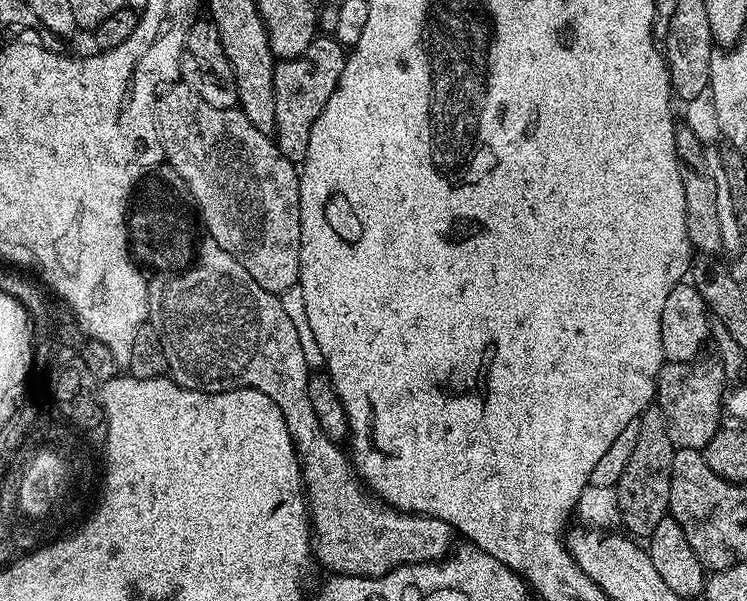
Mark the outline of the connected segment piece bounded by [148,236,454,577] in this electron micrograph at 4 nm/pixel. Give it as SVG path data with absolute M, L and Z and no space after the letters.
M212 237L203 239L190 267L182 273L160 278L160 281L153 279L148 286L148 322L164 344L171 379L181 388L199 392L229 392L235 388L262 390L266 398L280 407L304 476L312 550L318 564L329 568L329 573L337 576L384 576L407 564L431 564L445 559L454 548L453 528L433 516L400 512L376 499L357 476L345 449L343 452L337 441L326 438L322 422L318 422L318 414L314 414L314 406L310 406L310 369L306 354L302 354L302 342L298 342L298 330L294 330L294 322L290 322L290 314L286 314L283 299L277 293L262 290L262 286L246 274L242 264Z

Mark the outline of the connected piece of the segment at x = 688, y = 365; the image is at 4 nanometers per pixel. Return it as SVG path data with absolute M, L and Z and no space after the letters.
M697 358L686 362L668 362L656 379L655 407L662 410L673 449L703 450L722 427L720 412L726 408L726 377L723 366L716 358Z

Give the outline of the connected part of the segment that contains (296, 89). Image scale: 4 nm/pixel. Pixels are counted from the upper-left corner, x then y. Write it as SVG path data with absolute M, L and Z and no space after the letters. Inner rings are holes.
M320 34L308 47L306 58L277 63L274 70L274 139L280 153L292 164L303 165L310 146L310 130L314 130L318 114L322 114L326 102L330 102L330 94L334 94L338 86L338 78L342 78L345 59L345 45L331 35Z

